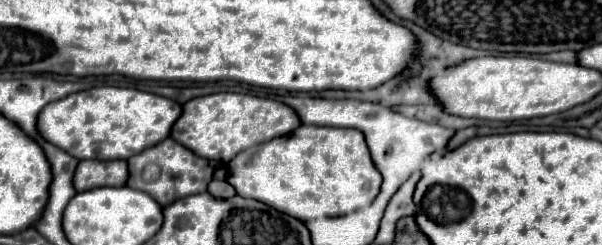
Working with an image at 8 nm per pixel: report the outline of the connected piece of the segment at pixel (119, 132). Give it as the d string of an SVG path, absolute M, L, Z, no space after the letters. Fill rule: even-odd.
M97 86L47 104L39 116L39 132L51 144L85 160L127 160L169 138L183 108L171 98L135 88Z

